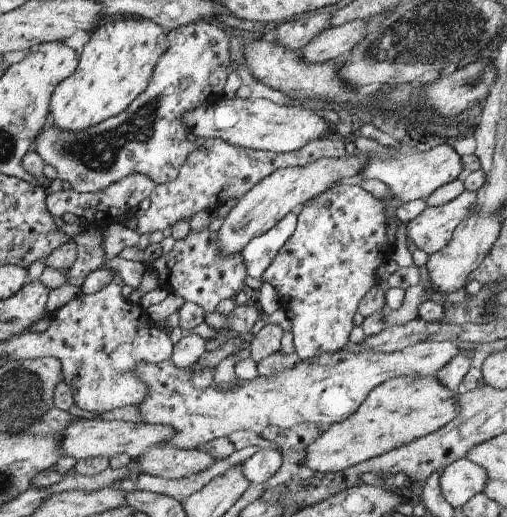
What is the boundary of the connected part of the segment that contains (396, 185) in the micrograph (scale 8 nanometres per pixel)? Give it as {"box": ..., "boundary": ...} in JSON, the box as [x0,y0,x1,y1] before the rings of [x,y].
{"box":[354,138,464,203],"boundary":[[[372,138],[354,139],[357,154],[366,155],[366,166],[360,172],[363,179],[379,179],[387,185],[389,193],[401,203],[428,198],[438,187],[457,180],[464,169],[462,157],[449,144],[441,144],[426,152],[415,150],[389,150]]]}

